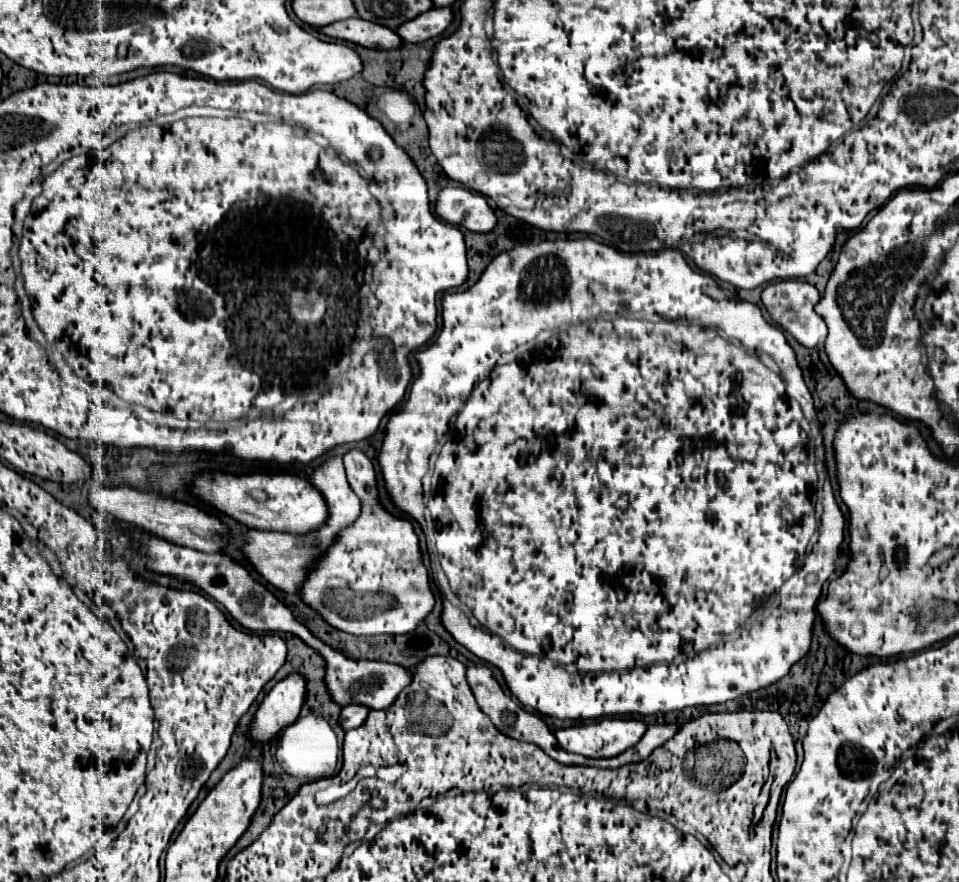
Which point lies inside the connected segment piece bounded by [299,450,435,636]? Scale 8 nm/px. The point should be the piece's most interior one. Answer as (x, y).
(379, 553)

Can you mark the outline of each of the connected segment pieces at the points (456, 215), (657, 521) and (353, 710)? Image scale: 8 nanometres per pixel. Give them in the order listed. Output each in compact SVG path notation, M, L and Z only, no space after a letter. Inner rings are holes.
M461 186L443 188L437 196L435 212L449 224L471 232L489 232L497 224L487 200L481 194Z
M590 236L515 246L513 250L495 256L471 288L467 288L465 292L443 294L443 328L429 348L415 354L419 376L411 384L409 400L395 414L391 414L387 422L385 438L379 452L379 468L385 480L385 490L389 492L393 504L409 518L417 520L425 530L421 478L425 476L427 462L437 440L441 440L441 436L445 434L445 426L449 426L451 416L457 416L455 432L451 432L451 438L443 444L435 460L431 492L427 496L425 508L435 520L437 554L449 586L459 596L459 600L467 604L471 614L477 618L477 624L471 624L469 618L451 604L443 604L445 608L441 612L441 624L461 646L465 646L477 658L499 668L509 692L517 696L523 706L531 706L545 716L561 720L595 720L625 714L651 716L657 712L683 710L687 706L723 704L727 700L735 700L739 696L779 682L783 676L789 674L791 666L797 664L811 648L813 624L817 614L813 608L817 608L823 584L837 568L841 556L839 544L843 544L841 526L845 528L845 518L839 510L839 504L835 502L833 489L827 478L821 500L823 512L819 540L813 552L805 554L805 548L817 530L817 472L809 420L803 416L799 402L789 398L785 384L785 380L803 382L797 368L799 364L795 352L785 340L783 330L769 324L755 304L737 298L715 300L711 292L715 292L715 280L707 274L695 272L685 262L683 254L673 249L662 249L656 253L625 254ZM649 308L661 318L661 322L637 320L627 316L639 314ZM717 330L723 330L727 338L737 338L741 346L721 338ZM755 350L769 354L777 362L777 366L787 372L779 374L767 368L759 360ZM503 358L509 358L511 364L497 366L506 360ZM543 390L549 390L547 400L543 398ZM451 400L465 400L465 406L461 406L461 410L453 414L449 408ZM563 666L575 666L577 674L567 672Z
M345 706L339 714L339 724L343 730L359 728L365 722L367 714L369 714L369 710L365 710L365 706Z

